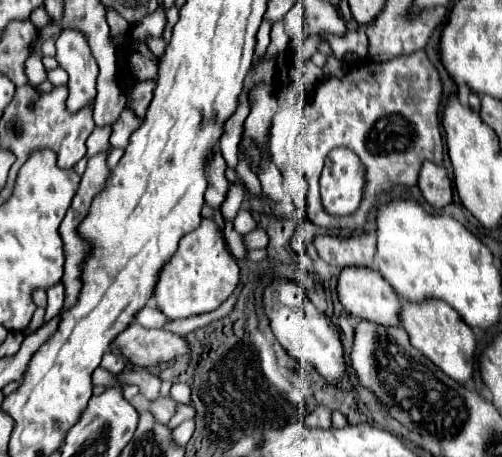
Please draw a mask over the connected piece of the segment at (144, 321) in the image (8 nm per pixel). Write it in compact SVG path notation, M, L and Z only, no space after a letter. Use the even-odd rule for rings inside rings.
M149 304L144 306L144 308L136 314L135 318L135 321L148 329L160 329L167 320L168 318L162 312Z

